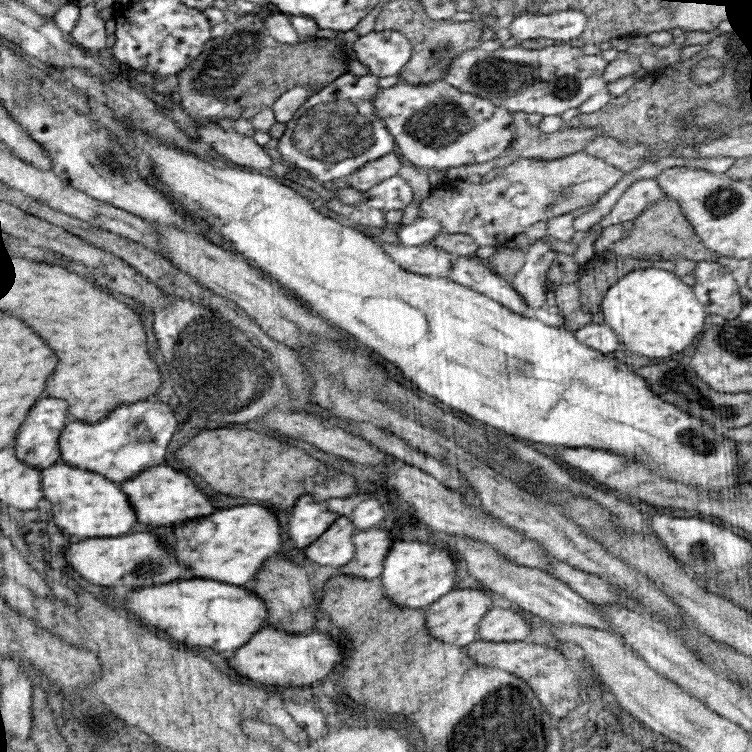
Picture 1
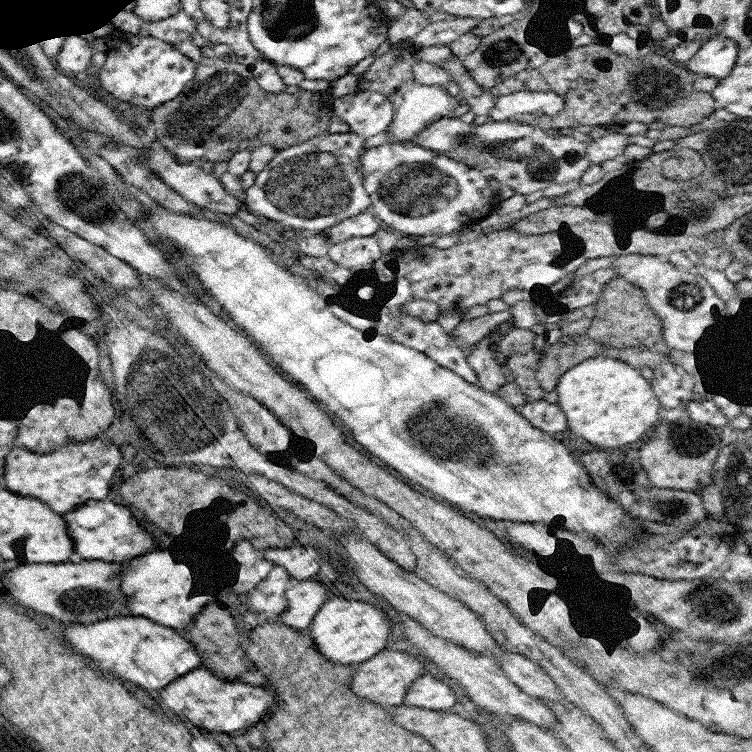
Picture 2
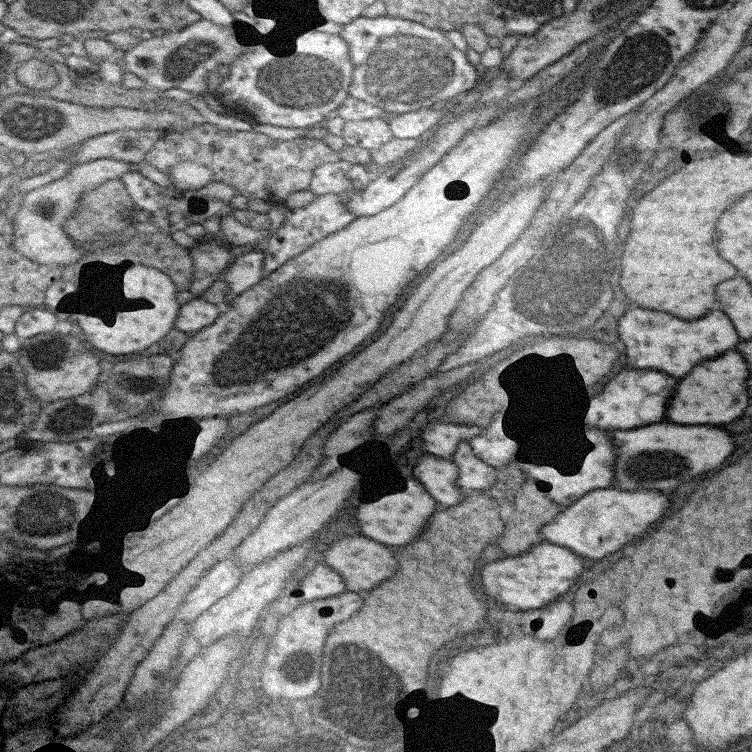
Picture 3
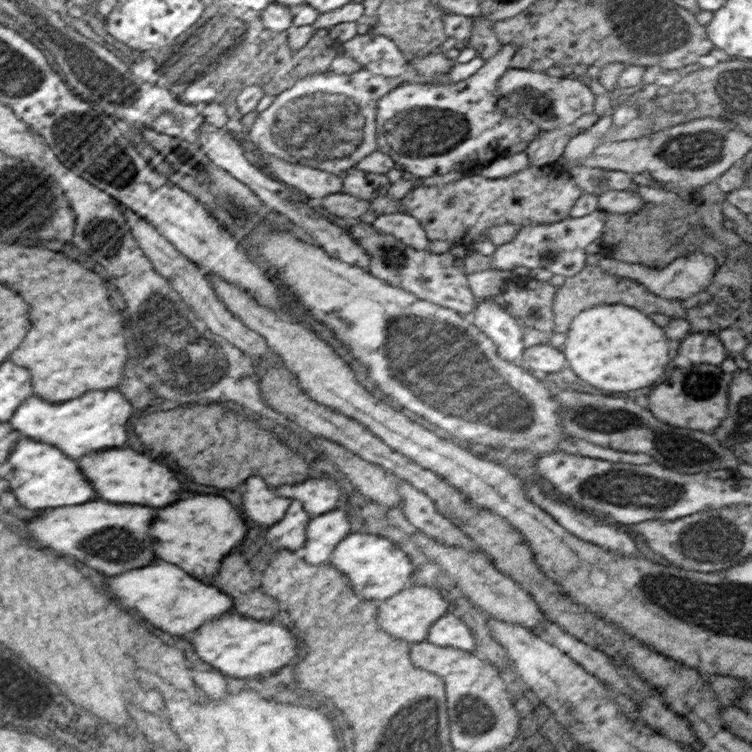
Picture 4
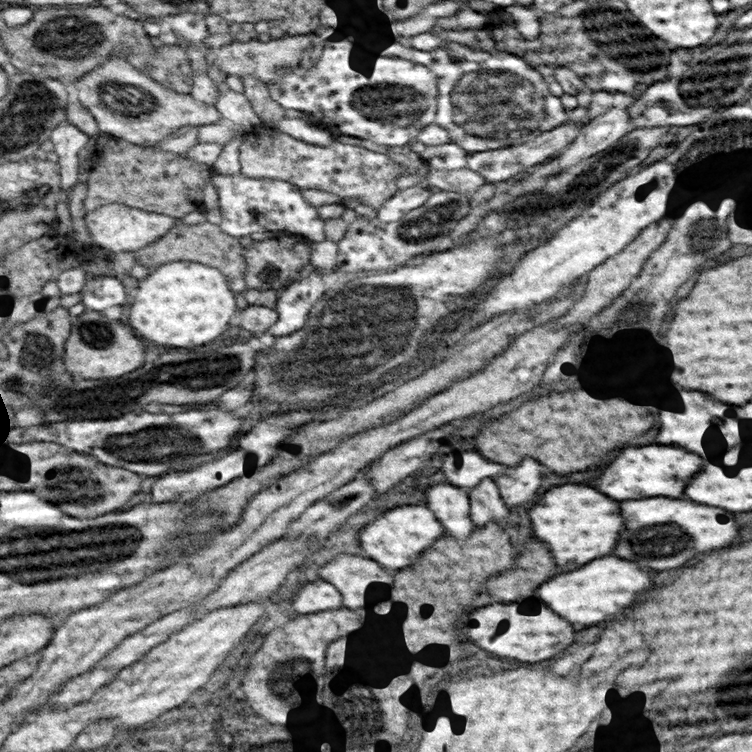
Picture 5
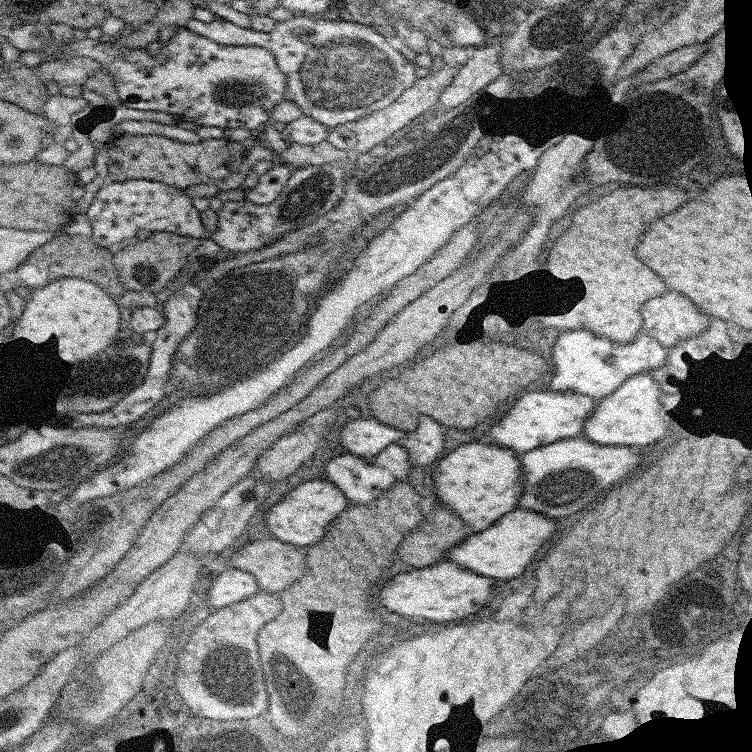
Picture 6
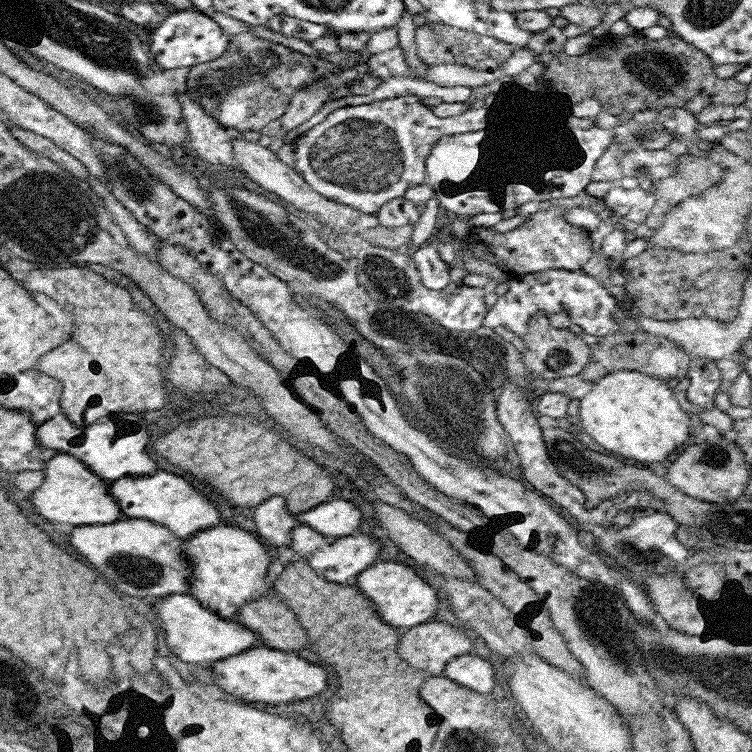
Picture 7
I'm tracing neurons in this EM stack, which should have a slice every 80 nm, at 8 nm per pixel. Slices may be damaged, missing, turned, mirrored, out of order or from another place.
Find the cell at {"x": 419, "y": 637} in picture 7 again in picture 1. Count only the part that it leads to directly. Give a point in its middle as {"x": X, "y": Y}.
{"x": 453, "y": 618}

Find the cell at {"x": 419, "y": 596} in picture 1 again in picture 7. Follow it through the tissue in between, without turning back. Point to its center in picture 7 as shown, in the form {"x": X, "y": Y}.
{"x": 403, "y": 599}

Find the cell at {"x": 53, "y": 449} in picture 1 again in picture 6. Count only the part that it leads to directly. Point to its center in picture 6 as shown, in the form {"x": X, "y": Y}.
{"x": 671, "y": 319}

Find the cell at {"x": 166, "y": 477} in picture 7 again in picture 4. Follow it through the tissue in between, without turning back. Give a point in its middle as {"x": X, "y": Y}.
{"x": 122, "y": 477}

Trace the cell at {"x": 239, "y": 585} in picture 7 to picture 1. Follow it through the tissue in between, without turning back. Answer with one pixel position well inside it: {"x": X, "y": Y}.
{"x": 230, "y": 545}

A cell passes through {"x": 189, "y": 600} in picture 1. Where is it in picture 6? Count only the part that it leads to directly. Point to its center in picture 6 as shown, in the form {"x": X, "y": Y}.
{"x": 504, "y": 551}

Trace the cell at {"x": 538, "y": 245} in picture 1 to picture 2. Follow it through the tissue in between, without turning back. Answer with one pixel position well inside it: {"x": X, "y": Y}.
{"x": 489, "y": 372}

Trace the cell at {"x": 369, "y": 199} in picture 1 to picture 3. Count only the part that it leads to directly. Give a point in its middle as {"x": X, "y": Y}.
{"x": 372, "y": 134}

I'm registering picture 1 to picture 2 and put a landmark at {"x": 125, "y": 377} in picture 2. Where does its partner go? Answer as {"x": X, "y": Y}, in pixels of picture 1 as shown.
{"x": 175, "y": 340}

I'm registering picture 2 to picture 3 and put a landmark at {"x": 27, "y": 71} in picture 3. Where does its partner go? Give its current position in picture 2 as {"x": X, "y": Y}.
{"x": 693, "y": 159}

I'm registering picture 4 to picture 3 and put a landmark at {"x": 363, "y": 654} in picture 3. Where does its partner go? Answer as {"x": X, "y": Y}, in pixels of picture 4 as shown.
{"x": 407, "y": 709}

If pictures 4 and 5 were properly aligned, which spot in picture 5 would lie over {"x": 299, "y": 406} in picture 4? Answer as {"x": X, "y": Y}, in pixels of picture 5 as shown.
{"x": 496, "y": 388}

